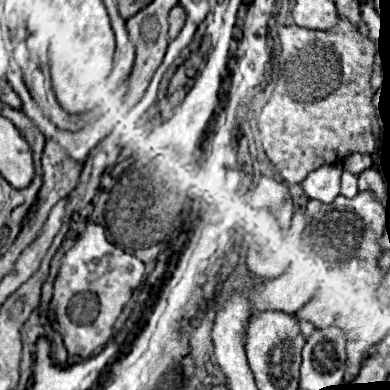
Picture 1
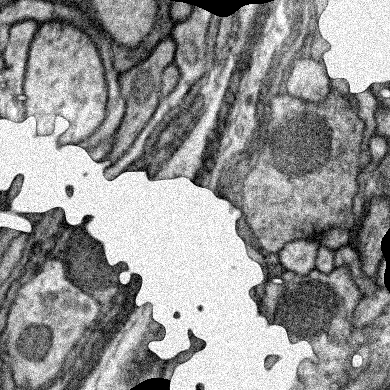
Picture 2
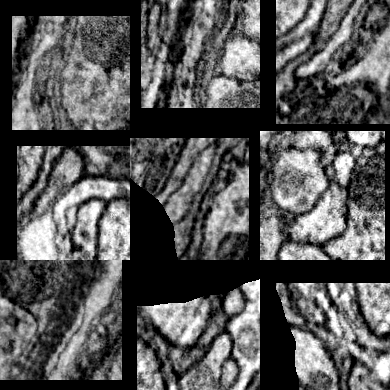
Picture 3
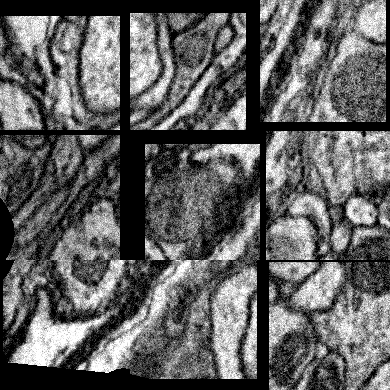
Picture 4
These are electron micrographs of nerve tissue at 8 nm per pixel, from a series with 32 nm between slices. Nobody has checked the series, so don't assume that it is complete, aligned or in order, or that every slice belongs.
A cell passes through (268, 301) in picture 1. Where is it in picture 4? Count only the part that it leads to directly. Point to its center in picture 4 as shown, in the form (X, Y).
(319, 292)

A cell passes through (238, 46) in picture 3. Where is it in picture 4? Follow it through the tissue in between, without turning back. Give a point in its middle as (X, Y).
(380, 19)

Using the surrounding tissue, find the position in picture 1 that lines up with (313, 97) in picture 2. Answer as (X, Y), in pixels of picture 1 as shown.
(321, 24)

